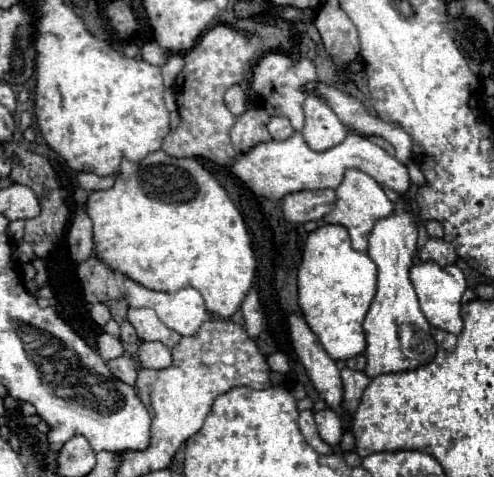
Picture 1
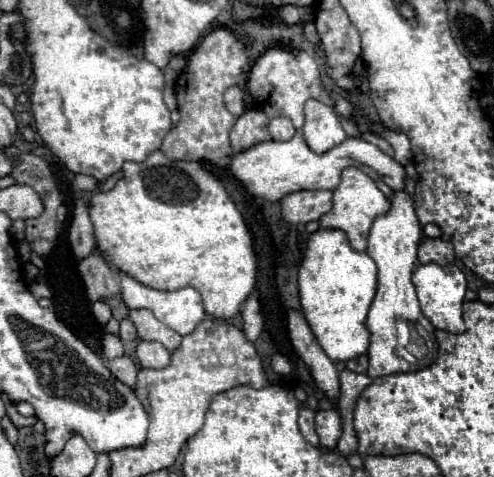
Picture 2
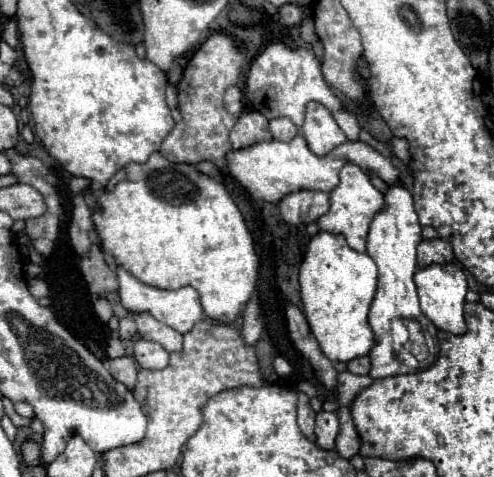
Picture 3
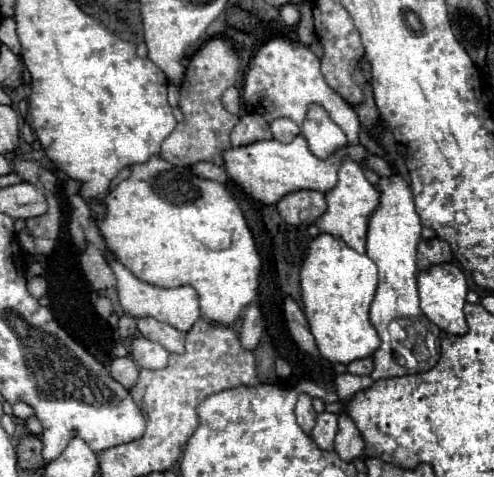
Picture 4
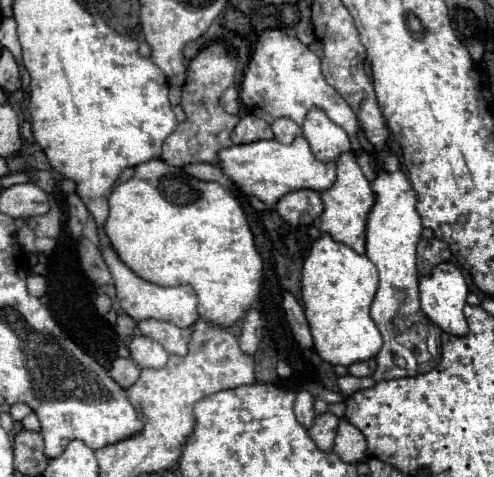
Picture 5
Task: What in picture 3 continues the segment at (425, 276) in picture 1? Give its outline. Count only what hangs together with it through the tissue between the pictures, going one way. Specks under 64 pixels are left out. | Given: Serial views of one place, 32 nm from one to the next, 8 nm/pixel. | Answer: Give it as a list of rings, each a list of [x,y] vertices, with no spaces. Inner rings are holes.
[[[430,264],[424,268],[418,268],[414,274],[414,282],[418,288],[418,298],[420,298],[420,308],[426,314],[426,318],[440,330],[446,330],[450,334],[464,334],[466,324],[464,324],[464,296],[466,296],[466,278],[464,272],[456,264]]]

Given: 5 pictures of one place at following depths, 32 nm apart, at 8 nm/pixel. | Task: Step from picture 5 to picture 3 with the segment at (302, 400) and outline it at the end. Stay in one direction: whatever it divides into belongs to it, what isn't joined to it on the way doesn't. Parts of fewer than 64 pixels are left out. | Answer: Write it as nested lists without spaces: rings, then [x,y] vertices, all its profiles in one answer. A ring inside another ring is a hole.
[[[299,393],[298,426],[302,430],[302,434],[310,442],[316,442],[316,436],[314,436],[314,418],[316,418],[316,412],[310,408],[309,397],[305,393]]]

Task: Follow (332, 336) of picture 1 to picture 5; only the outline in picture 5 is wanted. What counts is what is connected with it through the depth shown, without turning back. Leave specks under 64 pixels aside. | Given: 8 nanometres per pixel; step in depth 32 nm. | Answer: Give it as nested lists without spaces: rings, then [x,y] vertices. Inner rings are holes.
[[[322,234],[314,240],[310,254],[302,266],[302,302],[306,320],[310,324],[310,332],[314,336],[314,348],[322,360],[330,364],[350,366],[360,360],[374,358],[382,346],[382,336],[370,318],[370,304],[378,290],[378,272],[368,256],[354,252],[350,246],[332,240],[332,236]]]

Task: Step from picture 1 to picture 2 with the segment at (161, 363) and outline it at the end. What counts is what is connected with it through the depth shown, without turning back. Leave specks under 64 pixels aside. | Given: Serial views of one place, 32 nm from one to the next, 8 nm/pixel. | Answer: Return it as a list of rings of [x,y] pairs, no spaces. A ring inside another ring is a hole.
[[[138,342],[136,358],[142,368],[166,368],[170,364],[170,352],[160,342]]]

